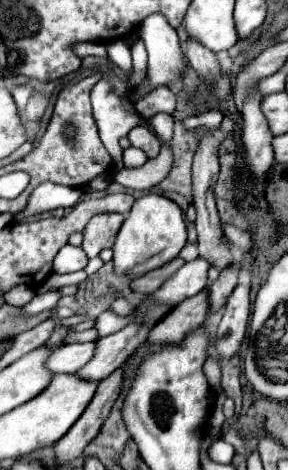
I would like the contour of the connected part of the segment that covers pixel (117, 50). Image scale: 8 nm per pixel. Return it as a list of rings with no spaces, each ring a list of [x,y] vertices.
[[[114,39],[114,41],[108,41],[104,43],[106,51],[108,51],[108,57],[114,61],[116,67],[124,69],[126,73],[132,71],[132,59],[130,59],[130,47],[122,41],[122,39]]]

